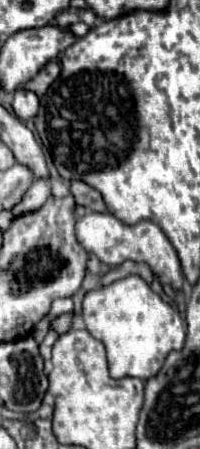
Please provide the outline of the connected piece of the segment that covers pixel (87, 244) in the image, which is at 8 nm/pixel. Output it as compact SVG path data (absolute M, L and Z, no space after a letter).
M109 211L105 213L87 213L77 221L77 239L79 243L87 249L87 253L93 253L99 257L101 263L117 267L125 261L135 261L135 263L147 263L161 283L171 285L175 291L181 291L183 287L183 271L181 263L177 257L177 251L173 249L171 241L167 235L151 221L141 221L137 225L123 225L115 215Z

